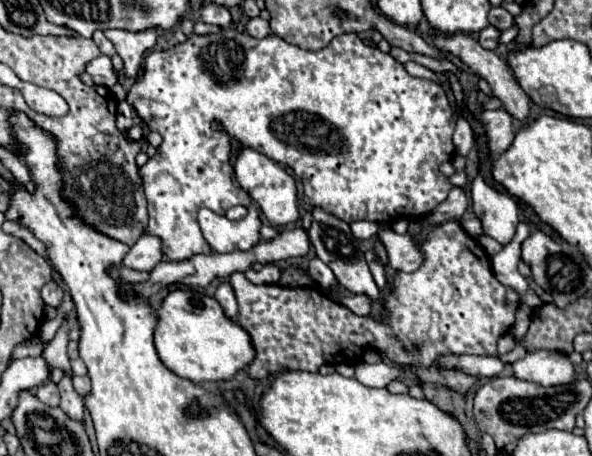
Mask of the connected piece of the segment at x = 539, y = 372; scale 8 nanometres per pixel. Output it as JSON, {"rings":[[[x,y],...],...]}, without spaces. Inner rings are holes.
{"rings":[[[537,350],[527,352],[525,358],[513,362],[513,376],[541,386],[559,386],[573,382],[575,370],[563,352]]]}

